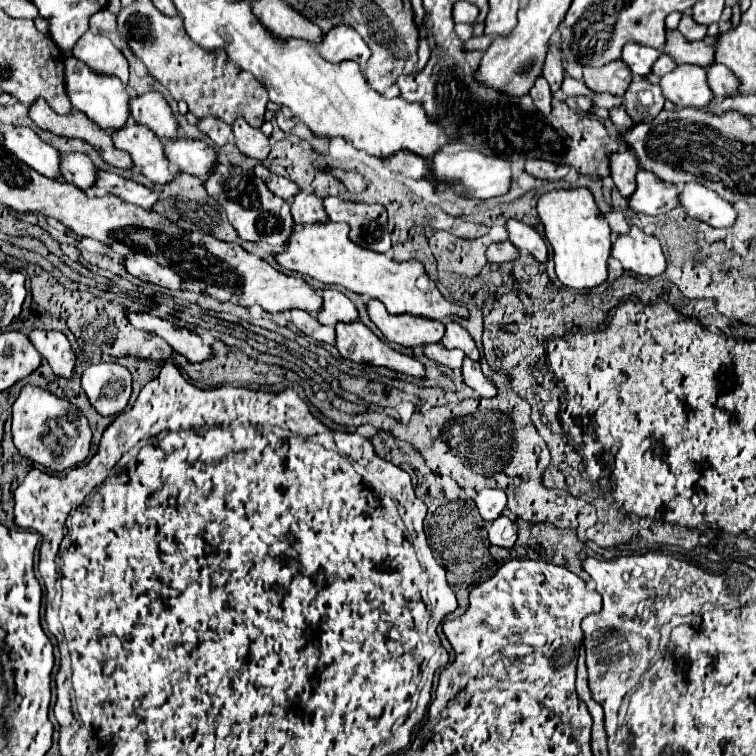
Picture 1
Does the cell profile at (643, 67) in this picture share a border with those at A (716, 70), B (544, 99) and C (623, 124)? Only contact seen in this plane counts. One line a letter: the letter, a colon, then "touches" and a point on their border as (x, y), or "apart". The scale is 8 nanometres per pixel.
A: apart
B: apart
C: apart

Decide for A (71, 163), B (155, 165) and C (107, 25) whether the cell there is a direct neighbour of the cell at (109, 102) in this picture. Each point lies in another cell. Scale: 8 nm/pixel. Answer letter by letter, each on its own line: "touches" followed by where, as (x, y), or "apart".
A: apart
B: touches (119, 127)
C: apart

